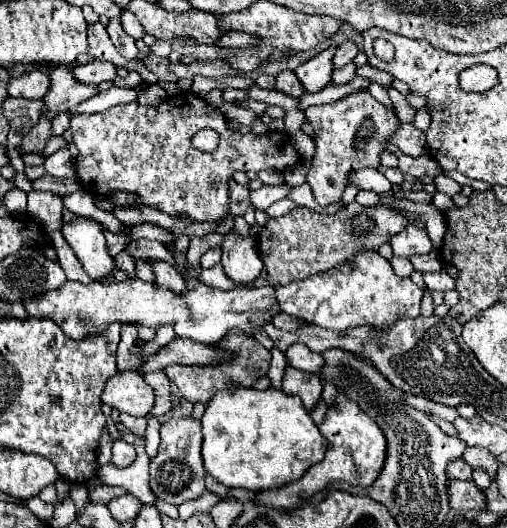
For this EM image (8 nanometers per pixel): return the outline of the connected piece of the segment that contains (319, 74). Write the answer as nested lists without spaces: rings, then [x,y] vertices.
[[[329,47],[327,51],[321,51],[319,55],[315,55],[313,59],[309,59],[307,63],[303,63],[295,69],[299,81],[303,83],[303,87],[307,87],[309,93],[317,93],[325,85],[331,83],[335,51],[337,51],[337,47]]]

